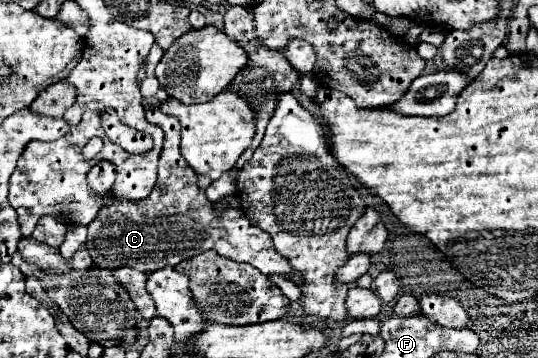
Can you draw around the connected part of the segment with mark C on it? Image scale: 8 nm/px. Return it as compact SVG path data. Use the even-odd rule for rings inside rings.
M147 111L147 117L165 133L157 183L145 199L105 201L107 205L101 207L97 219L89 223L85 243L93 257L93 265L105 269L131 267L151 273L167 265L175 267L183 259L213 249L227 259L251 263L263 275L277 273L289 277L289 263L275 251L269 233L251 225L241 209L225 207L223 211L215 211L215 205L205 197L205 191L197 187L197 175L179 153L179 121L161 111Z

